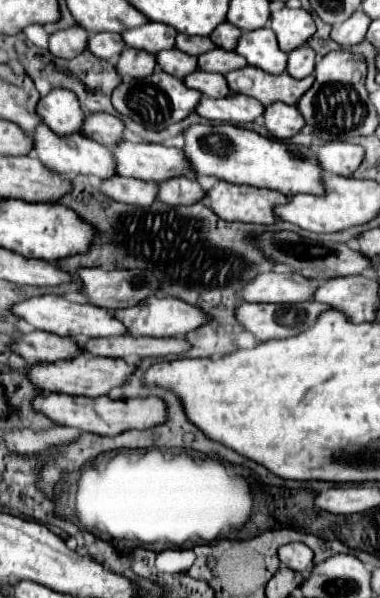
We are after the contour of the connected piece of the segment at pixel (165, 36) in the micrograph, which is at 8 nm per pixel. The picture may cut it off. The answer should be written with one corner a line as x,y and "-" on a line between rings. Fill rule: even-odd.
145,22
143,26
129,28
121,36
127,46
141,48
145,52
159,52
163,48
173,48
175,44
175,28
161,22

